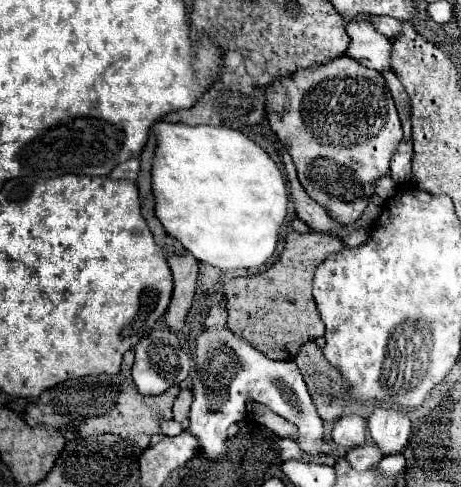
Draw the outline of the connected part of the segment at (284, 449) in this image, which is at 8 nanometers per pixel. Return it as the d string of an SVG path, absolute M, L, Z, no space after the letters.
M275 438L277 442L277 448L279 448L279 454L283 460L293 460L293 458L307 458L305 454L301 454L301 448L297 446L295 440L289 440L289 438Z

